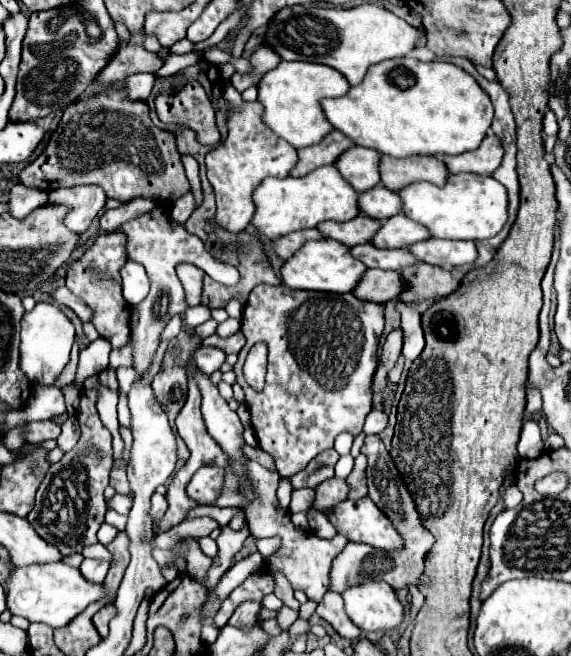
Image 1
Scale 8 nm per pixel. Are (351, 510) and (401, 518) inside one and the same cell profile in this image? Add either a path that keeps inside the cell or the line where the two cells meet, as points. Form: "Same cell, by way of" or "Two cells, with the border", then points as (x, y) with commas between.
Two cells, with the border (349, 542), (366, 544), (370, 547), (386, 551), (399, 549), (403, 545), (402, 536), (394, 529), (390, 519), (367, 496)

